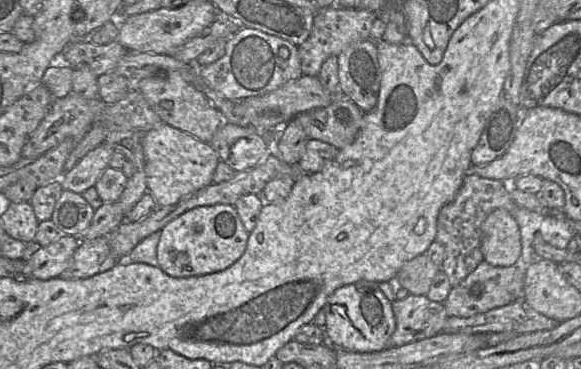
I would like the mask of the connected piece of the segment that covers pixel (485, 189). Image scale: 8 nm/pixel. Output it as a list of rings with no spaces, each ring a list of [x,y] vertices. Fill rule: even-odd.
[[[466,174],[454,199],[439,211],[435,241],[444,247],[445,254],[440,267],[452,287],[471,274],[483,260],[481,233],[487,216],[497,208],[512,212],[518,207],[510,197],[508,186],[510,185],[502,181]]]

